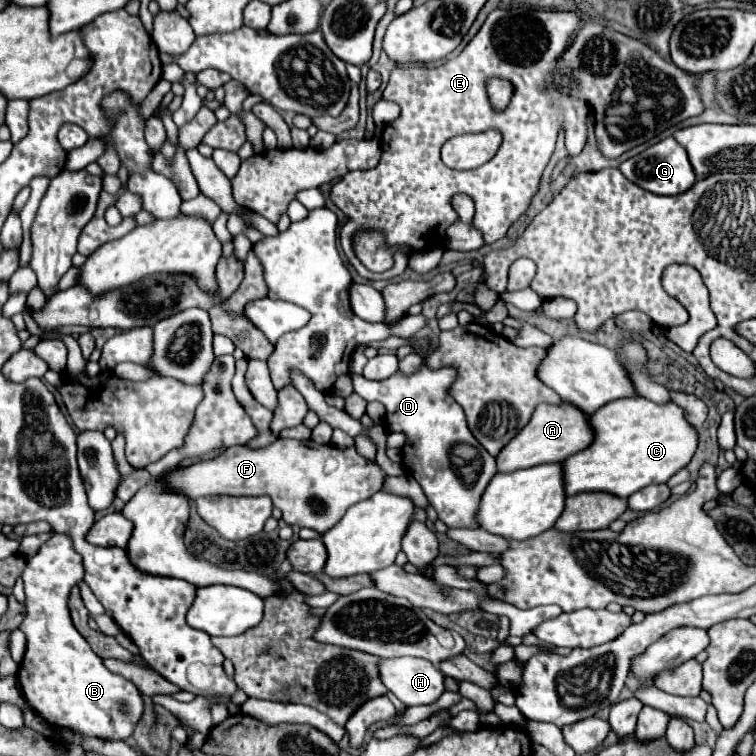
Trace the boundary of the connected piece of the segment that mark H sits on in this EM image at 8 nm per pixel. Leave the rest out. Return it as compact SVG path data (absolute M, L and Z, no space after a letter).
M383 659L379 671L387 689L407 707L435 703L445 691L445 675L427 659Z

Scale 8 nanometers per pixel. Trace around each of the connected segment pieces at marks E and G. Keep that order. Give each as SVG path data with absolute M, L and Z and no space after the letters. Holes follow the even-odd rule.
M495 9L493 13L489 13L489 17L483 23L483 27L479 29L479 33L469 41L469 45L461 51L459 57L447 61L441 67L433 67L433 69L427 69L427 67L393 69L381 99L397 103L401 107L401 115L383 129L381 161L371 171L349 171L345 177L341 177L337 183L333 183L331 197L329 197L347 215L347 223L341 227L341 233L339 233L341 247L343 247L349 263L357 269L357 273L361 277L393 279L393 277L401 275L407 267L407 253L397 251L393 269L389 269L385 273L367 271L361 265L361 261L353 255L353 247L351 247L351 237L357 229L379 229L387 235L389 245L407 247L411 251L423 251L423 249L433 249L435 245L445 245L445 229L459 219L459 215L453 211L453 207L449 203L449 199L455 193L467 193L475 199L477 213L473 217L473 227L477 231L481 231L483 241L487 245L495 243L497 239L503 239L507 235L507 229L529 209L531 199L539 189L543 169L547 167L547 163L553 155L559 127L561 125L565 127L565 145L569 157L579 155L581 147L585 145L585 139L587 139L585 115L588 115L589 107L595 113L596 124L603 121L605 109L601 109L601 107L607 108L611 105L611 101L613 101L611 93L617 91L619 81L631 81L631 89L635 89L637 101L625 103L625 105L633 107L629 119L619 119L617 125L609 127L609 131L603 127L601 127L601 131L597 131L601 135L607 135L607 159L617 159L627 149L641 145L647 139L651 139L653 135L659 135L661 131L665 131L667 127L677 125L679 121L699 115L703 111L703 103L695 91L695 81L691 75L683 73L673 63L661 59L643 41L627 37L611 27L585 25L583 31L579 31L577 37L573 39L573 45L569 47L569 51L559 61L559 53L567 45L569 35L575 31L577 21L579 21L579 17L575 13L545 13L545 11L533 13L533 9L517 9L517 15L513 15L513 9ZM545 25L555 25L551 29L551 35L547 35L547 37L539 35L541 31L545 31ZM559 67L571 71L571 77L575 81L575 89L567 97L563 97L563 81L559 81ZM647 69L651 69L651 73L655 77L655 87L647 87ZM491 77L507 79L513 85L513 97L511 97L507 109L500 112L491 107L489 97L485 93L485 81ZM655 101L667 101L663 113L655 113ZM487 129L496 129L503 135L503 143L489 163L485 163L477 169L471 169L471 171L455 171L455 169L443 165L441 147L445 141L449 141L455 135L481 133ZM629 135L635 135L633 141L625 141Z
M667 137L667 139L651 145L649 149L645 149L643 153L623 161L619 165L619 169L629 181L633 181L641 189L655 193L655 195L679 195L695 183L695 173L691 169L687 153L673 137Z

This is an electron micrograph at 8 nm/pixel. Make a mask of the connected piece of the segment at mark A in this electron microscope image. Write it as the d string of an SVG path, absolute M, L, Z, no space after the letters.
M563 403L559 407L555 405L539 405L535 409L531 421L521 429L521 433L507 443L499 455L495 457L497 471L499 473L511 473L517 469L529 469L537 465L549 465L549 463L563 463L573 453L579 453L587 449L593 441L593 431L587 423L587 415L579 411L577 407Z

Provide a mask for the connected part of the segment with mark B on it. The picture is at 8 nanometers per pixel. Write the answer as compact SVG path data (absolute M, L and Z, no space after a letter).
M49 533L51 537L41 545L41 549L37 551L35 557L31 557L27 561L27 567L23 571L23 581L25 581L25 605L27 605L27 615L23 619L23 623L19 625L19 629L25 633L27 637L27 651L25 657L19 665L19 683L23 687L25 699L29 701L29 705L49 723L59 725L59 727L69 727L73 731L81 731L87 737L101 737L101 739L127 739L129 735L133 735L133 729L143 713L143 699L139 689L107 671L107 667L103 665L101 657L97 657L93 653L93 649L89 647L89 643L83 639L83 635L75 629L71 615L69 615L69 593L71 587L79 581L83 581L85 575L85 567L83 567L83 559L79 557L79 553L73 547L73 539L67 533Z

